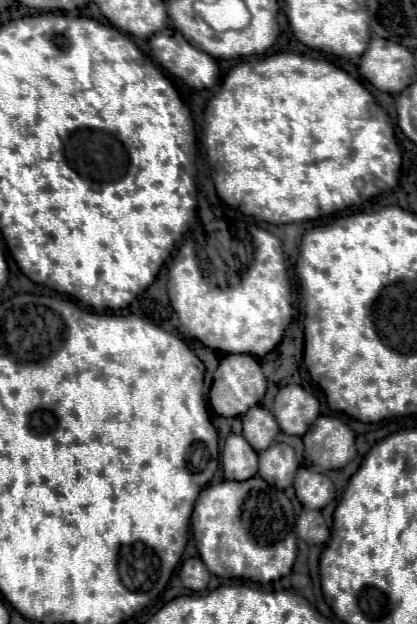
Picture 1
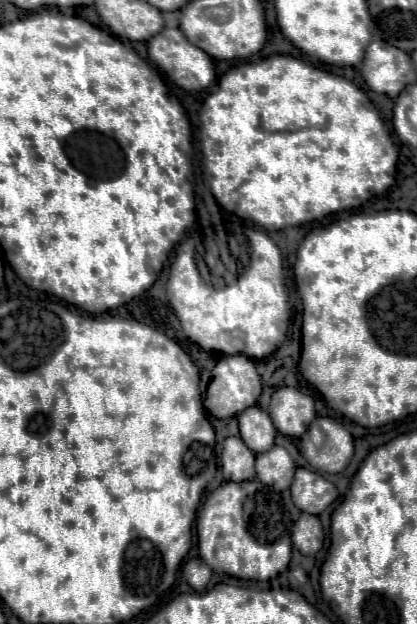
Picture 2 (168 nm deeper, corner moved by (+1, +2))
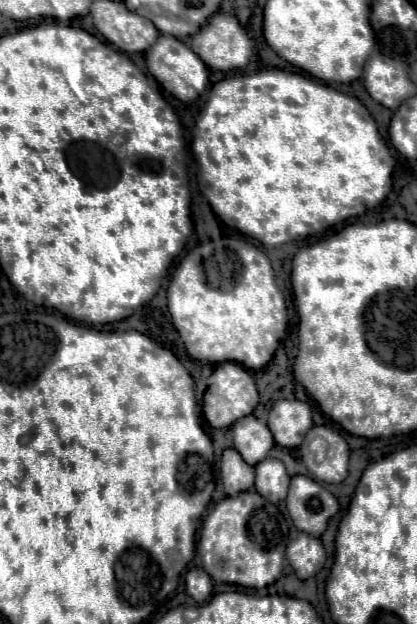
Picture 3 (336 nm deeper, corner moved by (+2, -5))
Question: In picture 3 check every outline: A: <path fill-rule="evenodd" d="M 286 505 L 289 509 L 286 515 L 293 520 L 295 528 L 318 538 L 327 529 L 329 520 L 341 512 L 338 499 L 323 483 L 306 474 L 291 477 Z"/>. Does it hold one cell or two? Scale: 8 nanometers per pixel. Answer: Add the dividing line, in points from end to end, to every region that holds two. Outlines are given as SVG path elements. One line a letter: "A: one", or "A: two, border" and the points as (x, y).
A: one

